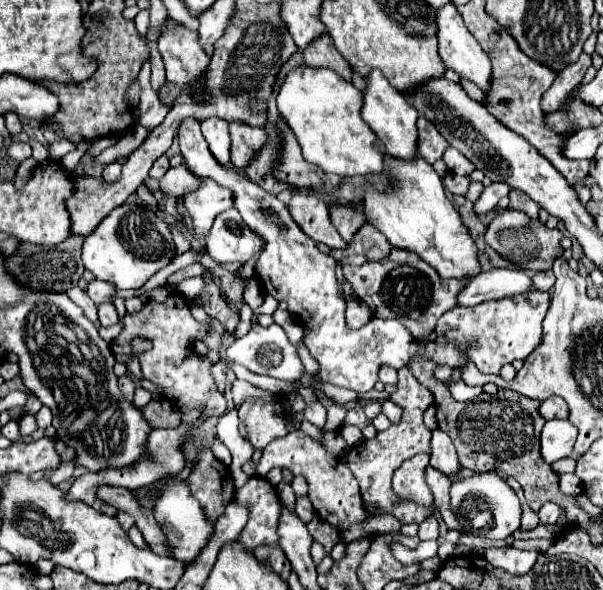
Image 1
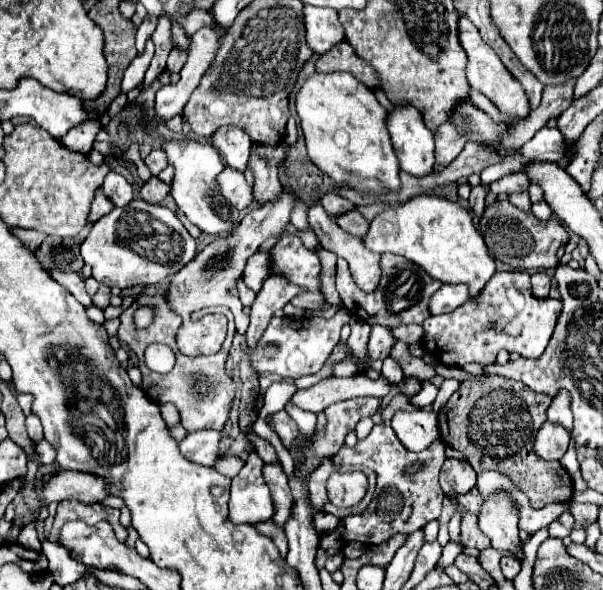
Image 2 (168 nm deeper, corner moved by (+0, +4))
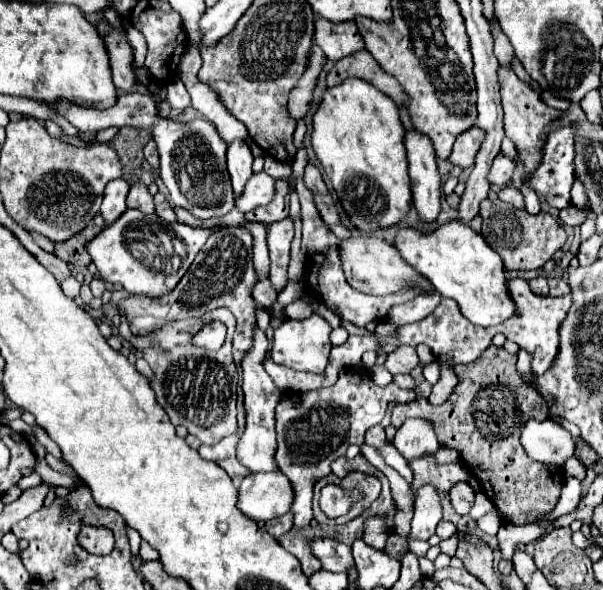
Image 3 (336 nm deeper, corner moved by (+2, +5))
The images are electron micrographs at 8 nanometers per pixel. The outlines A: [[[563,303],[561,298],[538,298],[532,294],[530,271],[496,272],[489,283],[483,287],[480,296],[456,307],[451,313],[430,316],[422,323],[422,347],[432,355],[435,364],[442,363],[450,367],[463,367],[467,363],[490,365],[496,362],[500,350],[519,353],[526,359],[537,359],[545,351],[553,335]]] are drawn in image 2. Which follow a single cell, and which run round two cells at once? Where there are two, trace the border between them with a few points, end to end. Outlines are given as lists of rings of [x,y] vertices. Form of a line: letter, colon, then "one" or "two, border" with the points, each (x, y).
A: one

